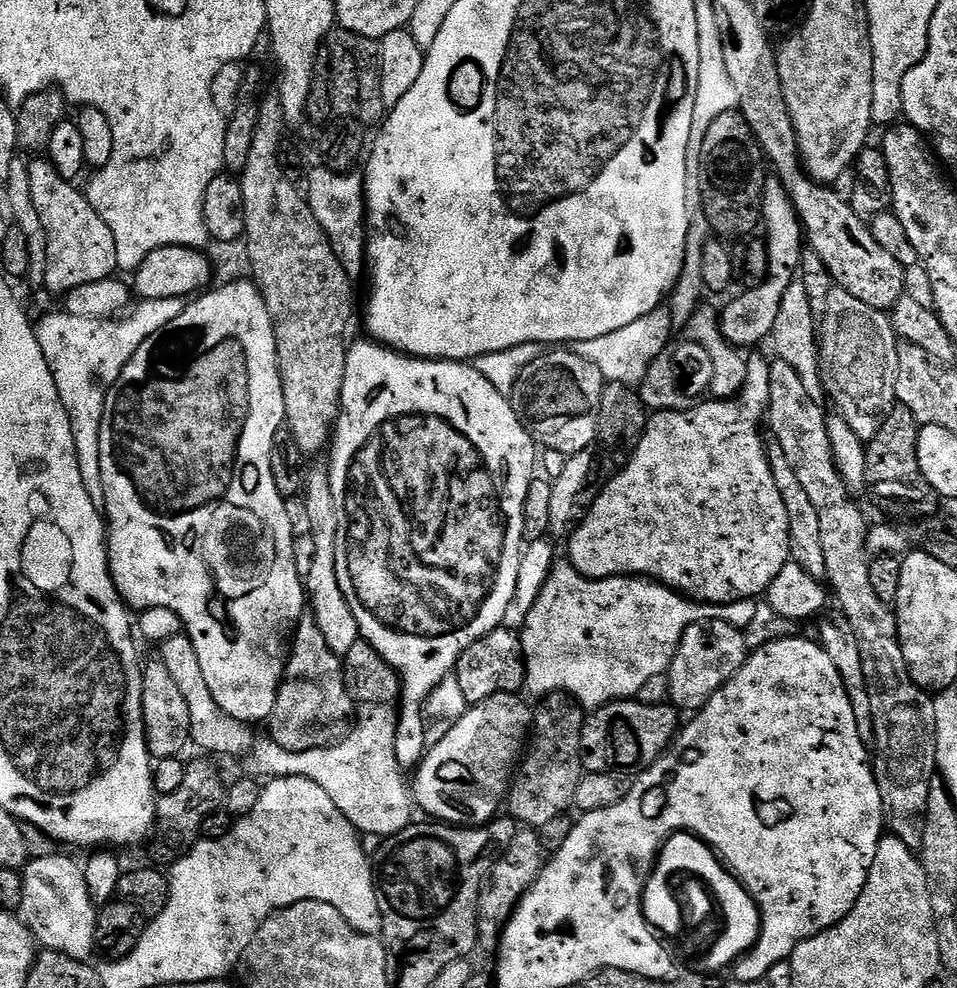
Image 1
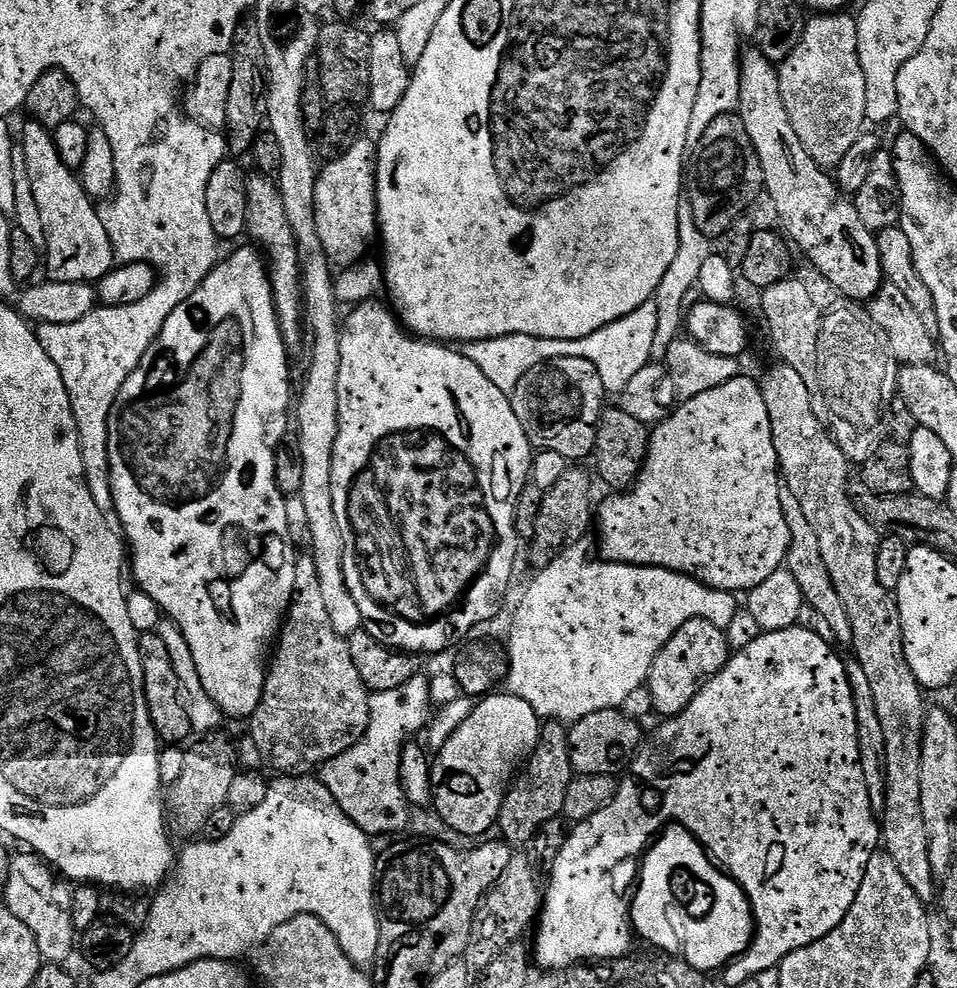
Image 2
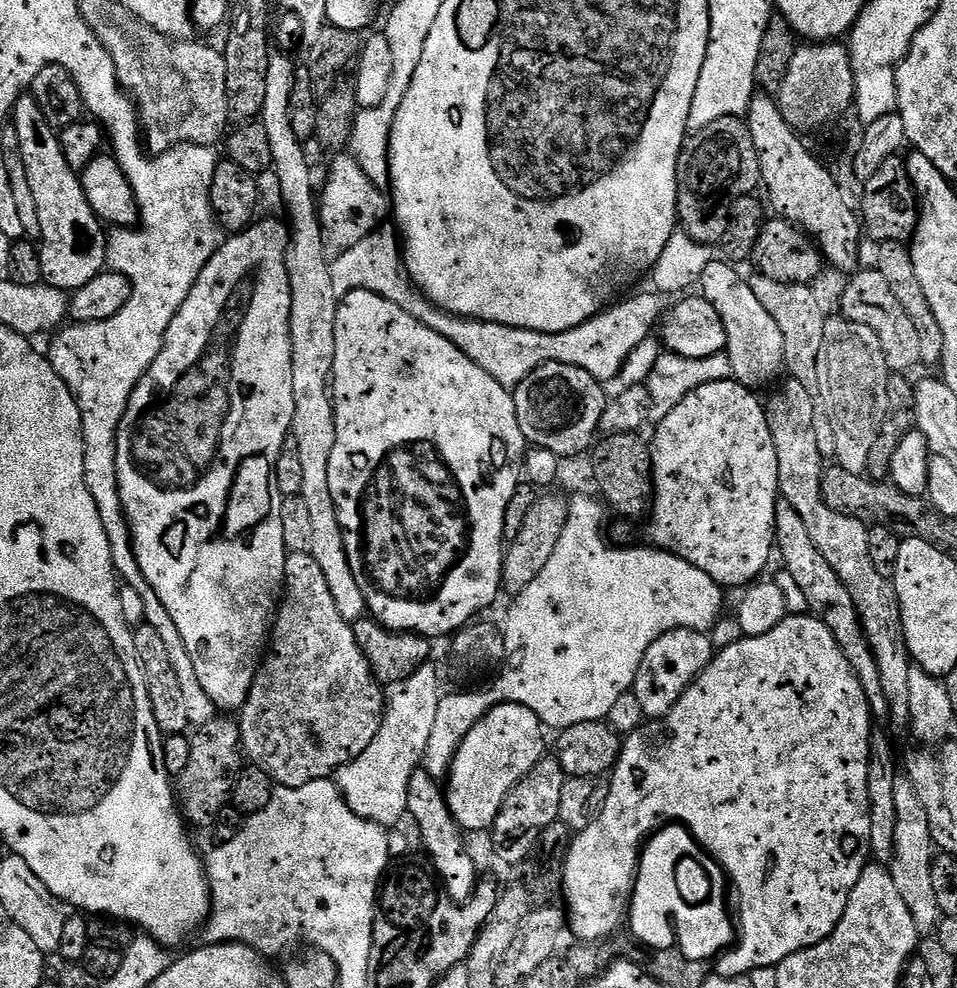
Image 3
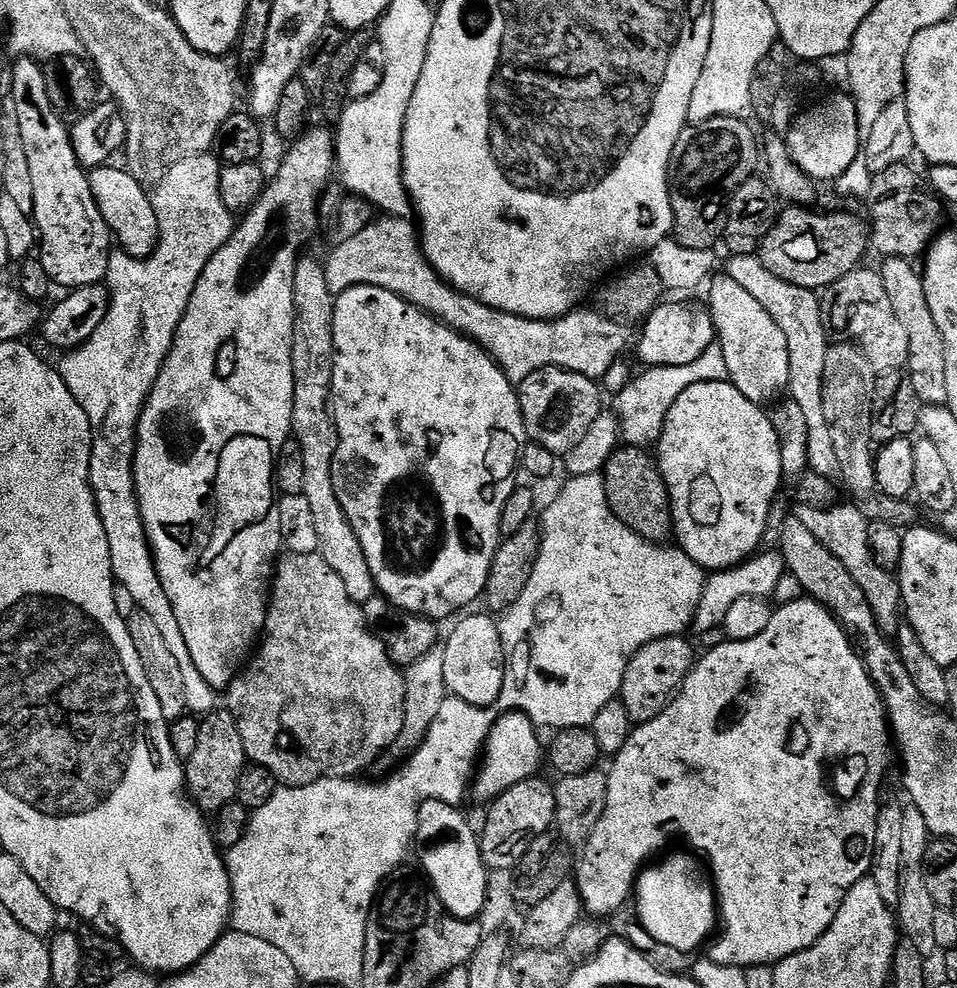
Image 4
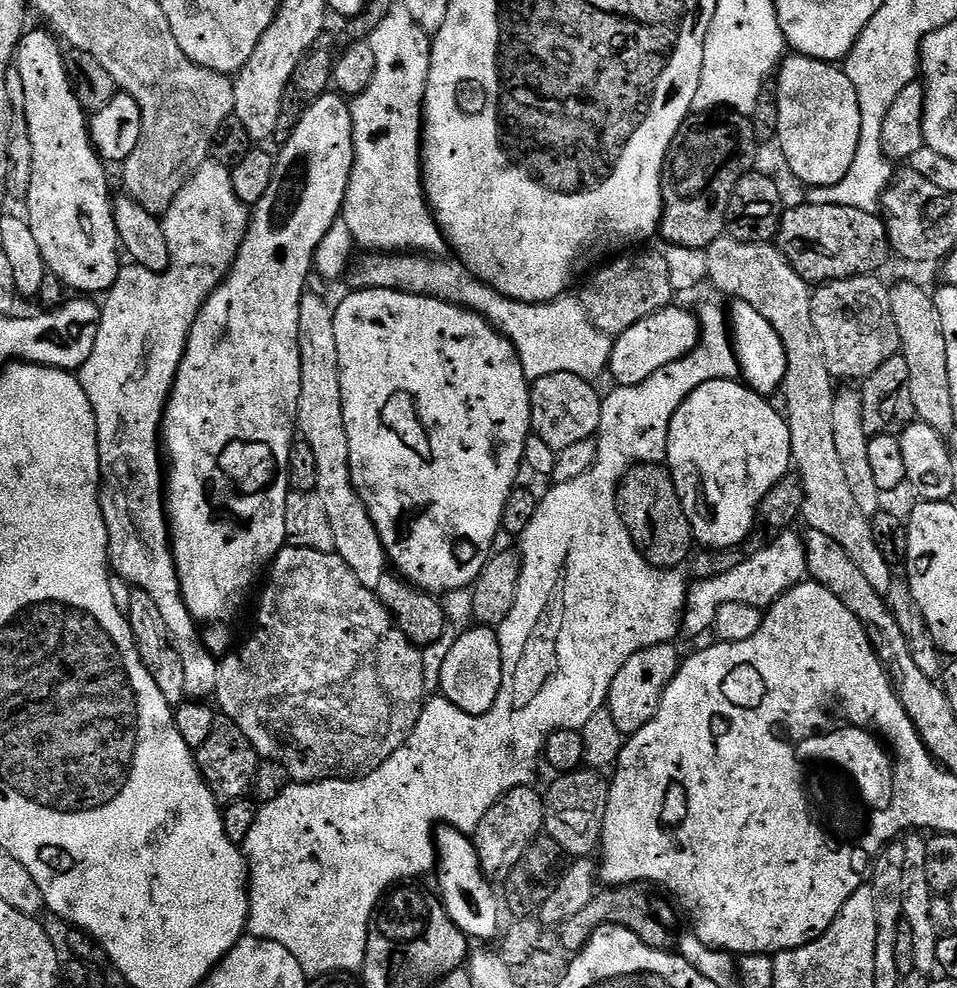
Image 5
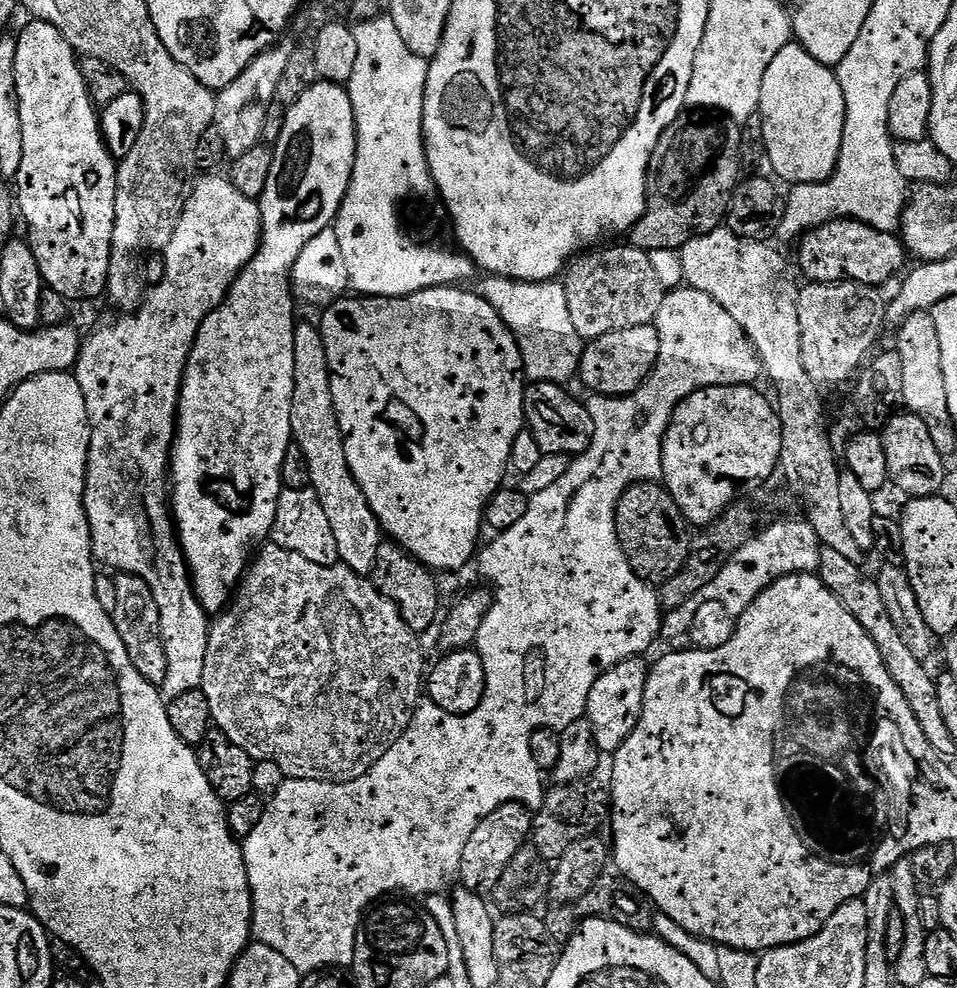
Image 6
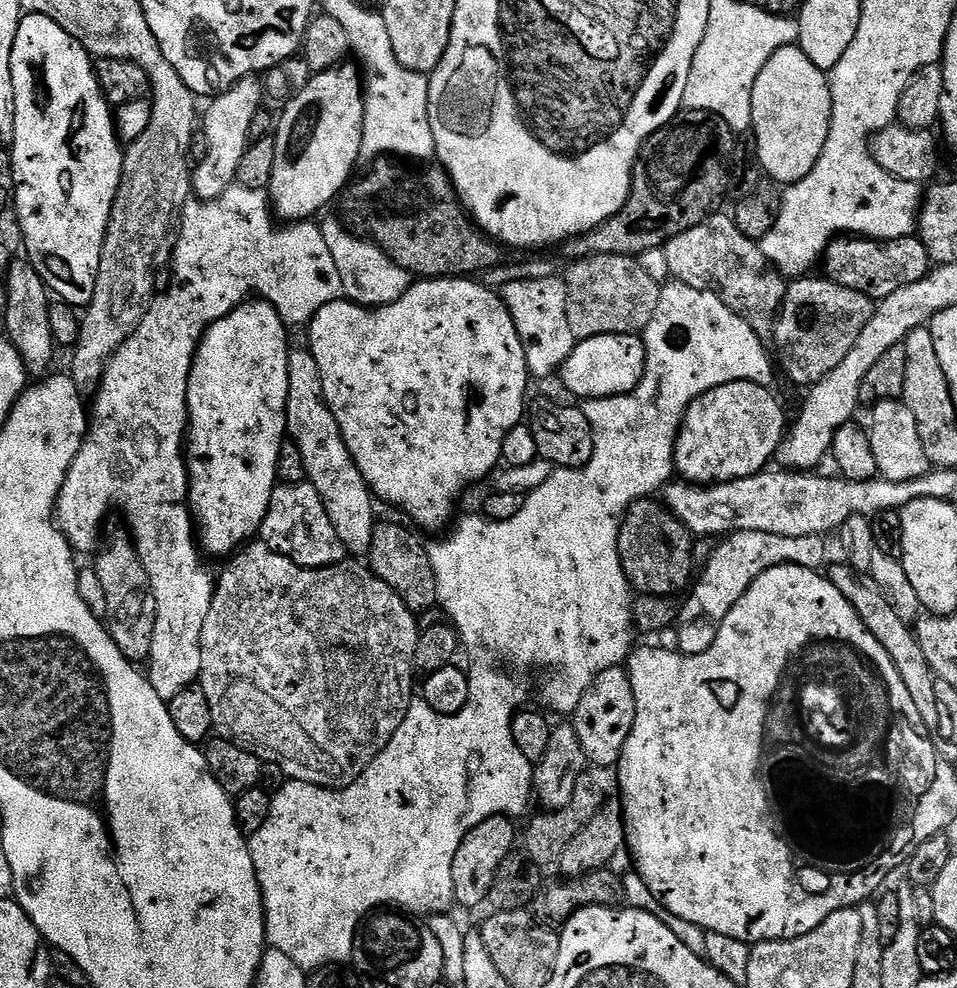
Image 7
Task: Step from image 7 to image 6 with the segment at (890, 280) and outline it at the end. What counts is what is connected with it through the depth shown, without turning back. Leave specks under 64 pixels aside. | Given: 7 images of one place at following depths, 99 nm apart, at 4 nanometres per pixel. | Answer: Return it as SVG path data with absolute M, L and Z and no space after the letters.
M827 220L816 228L811 228L799 237L800 244L800 268L804 271L804 280L814 284L870 284L884 286L891 276L901 275L900 267L904 264L906 249L903 239L896 232L883 232L874 226L864 224L861 220Z

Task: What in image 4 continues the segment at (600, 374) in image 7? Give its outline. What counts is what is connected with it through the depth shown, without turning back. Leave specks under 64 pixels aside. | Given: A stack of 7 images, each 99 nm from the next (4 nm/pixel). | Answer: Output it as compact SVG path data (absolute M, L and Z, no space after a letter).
M661 302L643 321L644 329L640 332L640 345L636 352L648 368L665 368L666 366L686 366L698 362L711 344L717 343L716 327L712 313L707 307L696 304L668 304Z

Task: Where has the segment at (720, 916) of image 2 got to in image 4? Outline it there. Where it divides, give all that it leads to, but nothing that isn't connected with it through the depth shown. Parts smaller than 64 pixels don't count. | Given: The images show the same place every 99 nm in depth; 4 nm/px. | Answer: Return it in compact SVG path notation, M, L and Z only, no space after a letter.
M676 852L673 856L665 855L661 864L653 863L641 871L636 877L634 904L636 900L635 915L641 926L655 940L666 942L666 946L674 946L674 950L692 954L708 935L713 935L717 927L718 901L715 891L709 887L710 880L705 875L705 865L695 855L684 852Z

